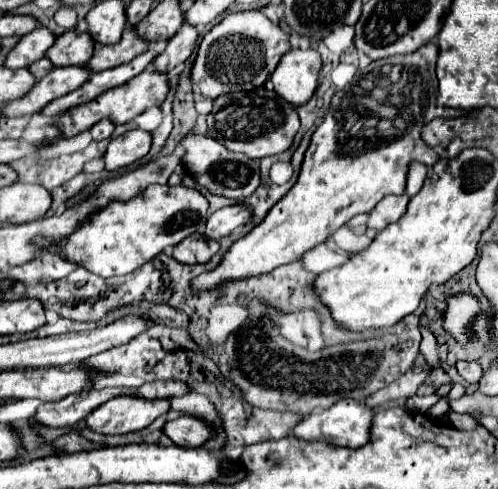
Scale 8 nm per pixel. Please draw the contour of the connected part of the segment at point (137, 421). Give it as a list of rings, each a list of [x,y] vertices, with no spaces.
[[[118,396],[96,408],[84,424],[98,434],[128,434],[150,426],[168,410],[168,400],[136,400],[134,396]]]

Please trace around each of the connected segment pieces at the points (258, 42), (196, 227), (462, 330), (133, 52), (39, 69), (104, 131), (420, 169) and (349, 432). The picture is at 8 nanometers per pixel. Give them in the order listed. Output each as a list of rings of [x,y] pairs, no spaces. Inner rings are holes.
[[[260,10],[234,12],[218,22],[200,42],[198,58],[192,66],[192,80],[200,92],[212,100],[238,90],[254,90],[262,86],[278,66],[278,60],[290,50],[288,34]]]
[[[152,186],[142,196],[128,202],[114,202],[96,212],[88,222],[66,238],[64,256],[92,274],[102,278],[126,276],[144,262],[158,256],[164,248],[172,248],[184,238],[204,232],[208,220],[208,200],[188,186]]]
[[[468,294],[452,296],[448,300],[444,328],[452,332],[452,336],[456,338],[458,344],[466,344],[466,340],[468,340],[466,338],[466,324],[474,318],[476,312],[478,312],[478,302]]]
[[[128,26],[118,44],[112,44],[112,46],[100,46],[98,44],[92,60],[86,66],[92,72],[102,72],[102,70],[126,64],[146,50],[150,50],[150,42],[136,32],[136,26]]]
[[[42,58],[42,60],[38,60],[36,64],[32,64],[28,70],[40,80],[40,78],[44,78],[52,68],[54,68],[54,64],[52,64],[48,58]]]
[[[102,120],[90,128],[90,134],[94,140],[106,140],[106,138],[110,138],[112,130],[114,130],[114,124],[110,120]]]
[[[412,162],[412,164],[410,164],[410,170],[408,170],[406,194],[408,194],[408,196],[414,196],[414,194],[422,188],[424,178],[426,178],[426,166],[420,164],[420,162]]]
[[[340,400],[334,406],[330,406],[328,410],[320,412],[320,414],[310,414],[306,416],[302,422],[298,422],[292,430],[292,436],[298,440],[324,440],[330,446],[342,446],[342,448],[356,448],[356,446],[364,446],[368,442],[368,428],[372,424],[372,416],[374,412],[360,400]]]

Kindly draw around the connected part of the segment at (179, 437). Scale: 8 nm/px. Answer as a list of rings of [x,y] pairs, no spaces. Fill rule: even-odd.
[[[188,414],[180,416],[178,420],[166,422],[164,434],[176,446],[184,446],[184,448],[198,448],[198,446],[202,446],[204,442],[208,442],[210,438],[216,436],[210,422],[196,418],[196,416],[188,416]]]

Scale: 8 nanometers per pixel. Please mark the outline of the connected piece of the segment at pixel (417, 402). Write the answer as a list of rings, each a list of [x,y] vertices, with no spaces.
[[[434,394],[434,396],[412,396],[412,400],[406,400],[406,408],[410,410],[410,412],[420,412],[420,414],[424,414],[424,412],[428,412],[438,400],[440,400],[442,396],[438,396],[438,394]]]

